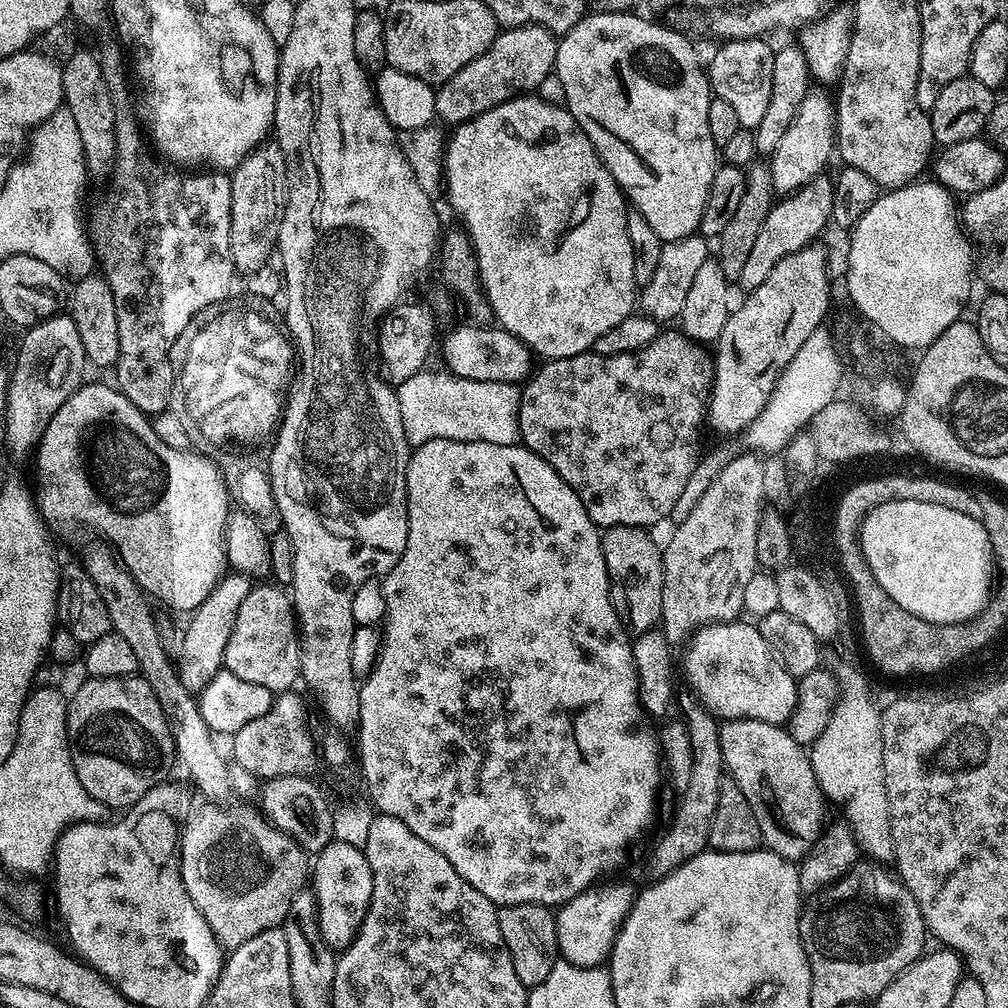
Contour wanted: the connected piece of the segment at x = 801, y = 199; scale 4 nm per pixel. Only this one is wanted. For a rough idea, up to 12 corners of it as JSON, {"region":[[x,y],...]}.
{"region":[[819,176],[773,203],[736,281],[757,289],[831,217]]}

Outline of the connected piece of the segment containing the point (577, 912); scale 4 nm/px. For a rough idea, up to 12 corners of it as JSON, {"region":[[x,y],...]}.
{"region":[[600,882],[559,905],[560,956],[611,957],[638,892]]}

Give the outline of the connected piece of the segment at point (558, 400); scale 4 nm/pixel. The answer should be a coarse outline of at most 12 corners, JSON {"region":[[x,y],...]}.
{"region":[[680,330],[539,365],[524,447],[601,530],[669,519],[713,353]]}

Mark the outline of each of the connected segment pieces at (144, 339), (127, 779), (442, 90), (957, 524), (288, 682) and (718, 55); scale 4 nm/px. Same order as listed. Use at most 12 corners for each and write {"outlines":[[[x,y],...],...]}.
{"outlines":[[[116,118],[86,232],[115,387],[169,407],[174,340],[232,292],[231,175]],[[143,676],[68,701],[74,774],[105,809],[169,779],[176,741]],[[537,24],[494,42],[436,88],[464,124],[553,75],[557,37]],[[886,502],[860,527],[882,590],[966,623],[994,588],[983,522]],[[264,582],[238,610],[224,668],[287,692],[300,675],[292,597]],[[725,39],[706,64],[714,95],[754,130],[770,102],[774,48]]]}

